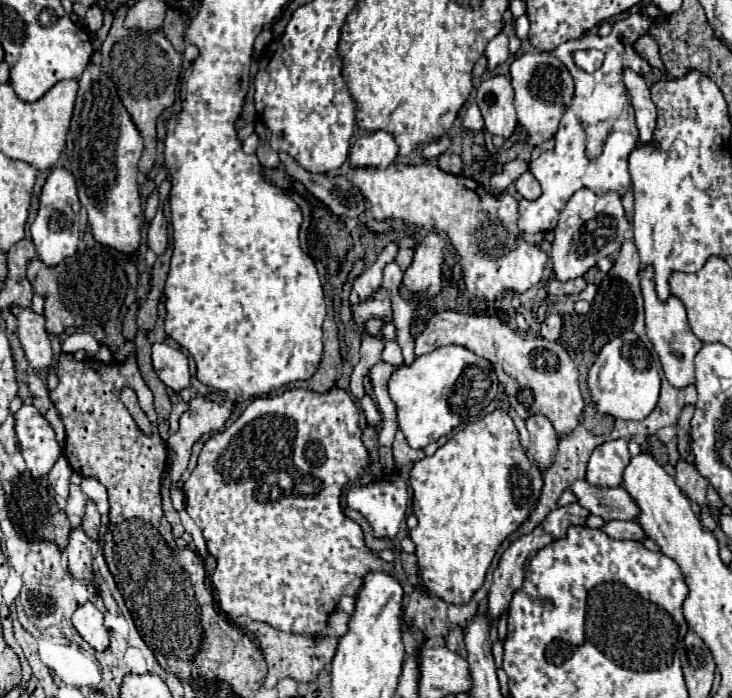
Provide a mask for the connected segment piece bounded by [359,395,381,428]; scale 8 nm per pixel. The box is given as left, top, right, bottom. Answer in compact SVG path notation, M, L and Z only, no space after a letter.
M365 395L361 400L360 400L360 407L366 417L367 423L369 426L372 426L376 428L376 426L381 422L381 416L380 412L377 409L377 406L373 399Z

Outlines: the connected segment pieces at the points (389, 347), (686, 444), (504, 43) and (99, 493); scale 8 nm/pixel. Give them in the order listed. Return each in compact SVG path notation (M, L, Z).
M384 340L384 348L382 348L382 360L390 362L390 364L402 364L402 350L394 340Z
M688 404L682 408L682 414L678 418L678 452L682 458L686 458L688 462L692 462L692 450L690 450L690 420L692 420L692 414L694 414L694 406Z
M500 32L500 36L492 38L486 46L486 58L488 58L488 68L496 68L500 66L506 58L510 56L510 50L508 50L508 36L504 32Z
M82 478L80 488L92 502L104 502L106 500L106 488L96 478Z

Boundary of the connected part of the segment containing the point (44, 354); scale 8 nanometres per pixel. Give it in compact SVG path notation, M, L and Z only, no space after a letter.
M14 306L12 312L18 316L18 338L26 352L28 364L34 370L48 370L52 364L52 344L44 328L44 316L18 306Z

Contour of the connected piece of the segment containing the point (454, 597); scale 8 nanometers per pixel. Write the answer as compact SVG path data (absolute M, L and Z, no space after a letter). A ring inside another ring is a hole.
M494 410L486 418L456 432L434 456L414 462L408 484L412 488L412 512L418 518L418 526L410 530L410 538L416 546L414 554L418 558L420 578L440 600L460 606L482 588L500 544L528 520L542 492L542 474L524 454L520 434L508 412Z

